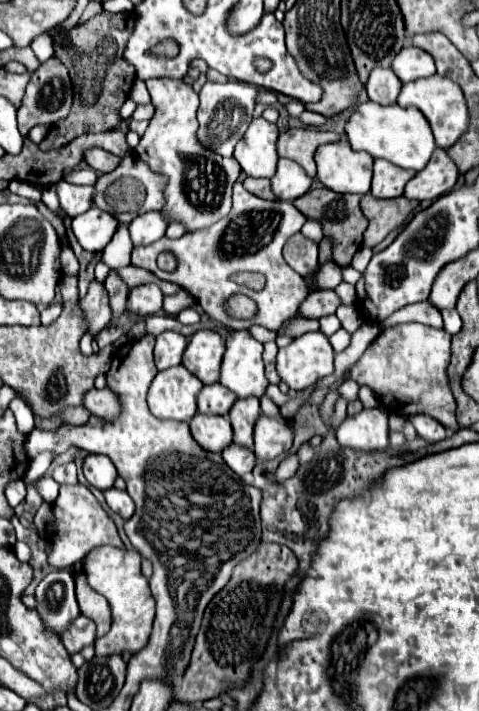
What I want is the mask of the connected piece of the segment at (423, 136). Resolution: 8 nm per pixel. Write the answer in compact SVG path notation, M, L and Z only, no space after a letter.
M374 101L360 103L360 105L356 105L350 121L346 123L346 135L348 135L352 149L366 151L374 159L378 159L378 157L386 159L392 165L402 167L402 169L422 171L424 165L430 161L432 153L436 151L436 141L434 141L432 129L430 129L426 117L422 115L422 111L418 111L416 107L406 107L406 109L400 105L382 107Z

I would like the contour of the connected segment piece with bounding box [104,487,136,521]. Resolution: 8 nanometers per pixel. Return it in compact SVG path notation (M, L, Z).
M114 487L114 489L104 491L104 497L106 497L108 507L110 507L114 513L118 513L124 521L126 521L126 519L130 519L130 517L134 515L136 505L134 505L132 497L130 497L126 491L118 491L118 489Z

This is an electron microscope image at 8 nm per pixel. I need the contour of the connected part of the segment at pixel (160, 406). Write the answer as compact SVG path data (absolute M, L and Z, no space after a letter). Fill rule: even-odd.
M186 367L160 371L148 391L148 405L158 419L190 421L196 415L196 397L204 385Z

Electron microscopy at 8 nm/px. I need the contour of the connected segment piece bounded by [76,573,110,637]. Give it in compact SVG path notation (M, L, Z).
M76 573L76 599L82 615L86 615L96 623L96 637L108 633L108 621L110 621L108 603L88 585L84 573Z

